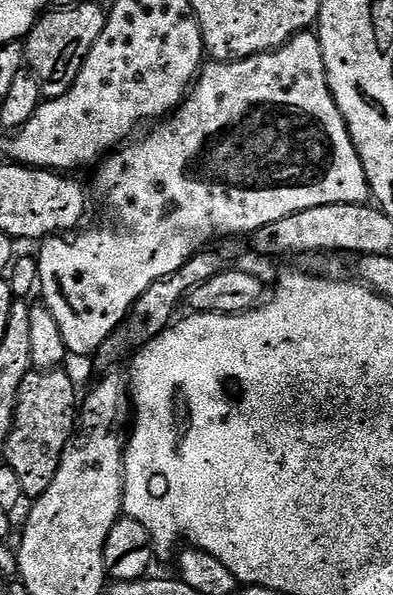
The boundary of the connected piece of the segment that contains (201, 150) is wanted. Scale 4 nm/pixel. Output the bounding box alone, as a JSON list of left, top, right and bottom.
[36,30,372,357]

